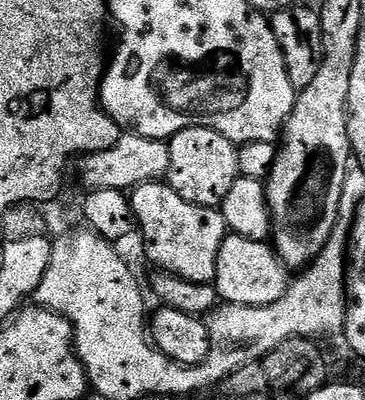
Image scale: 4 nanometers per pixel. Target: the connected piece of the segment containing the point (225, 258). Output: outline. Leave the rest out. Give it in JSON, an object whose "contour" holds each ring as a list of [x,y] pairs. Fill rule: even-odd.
{"contour":[[[229,233],[222,240],[222,248],[218,252],[214,285],[221,303],[262,308],[286,296],[290,271],[267,241],[259,242],[241,234]]]}

